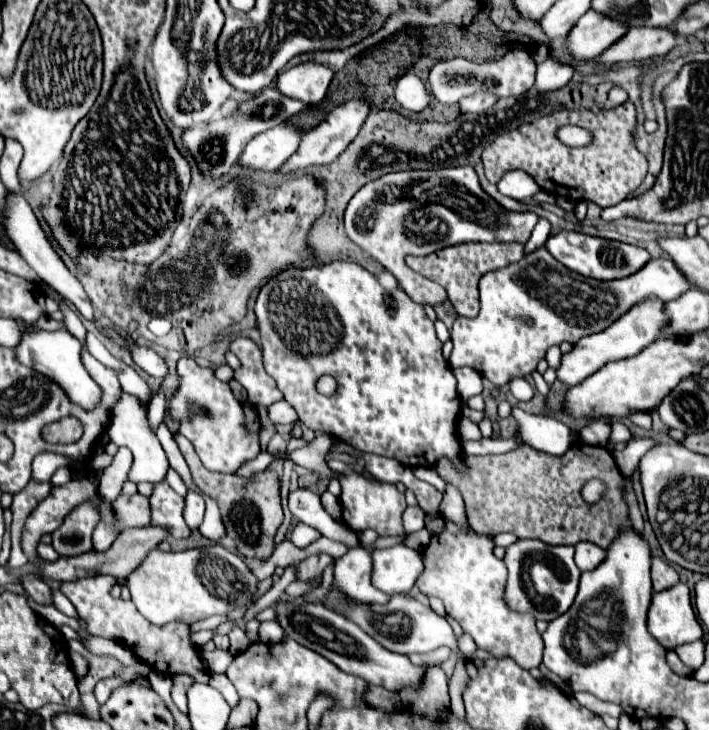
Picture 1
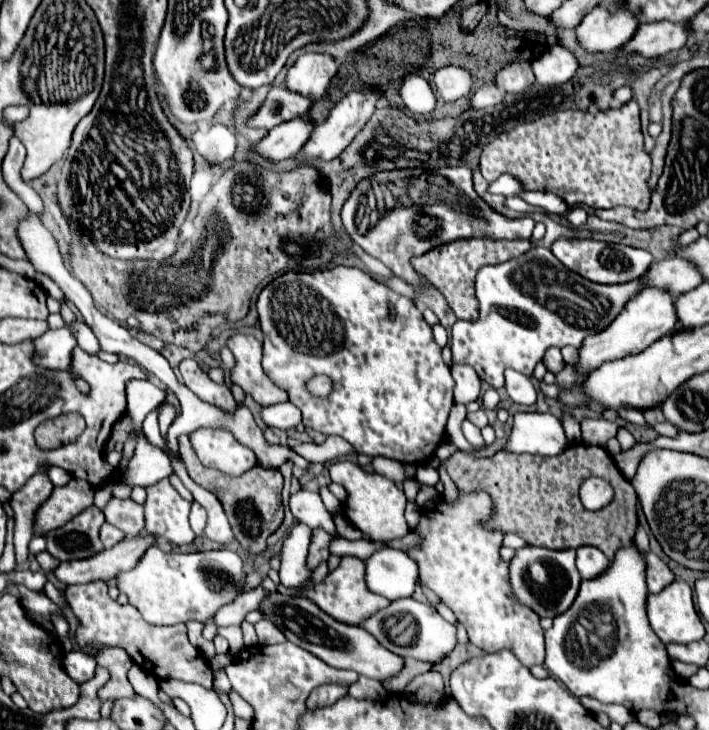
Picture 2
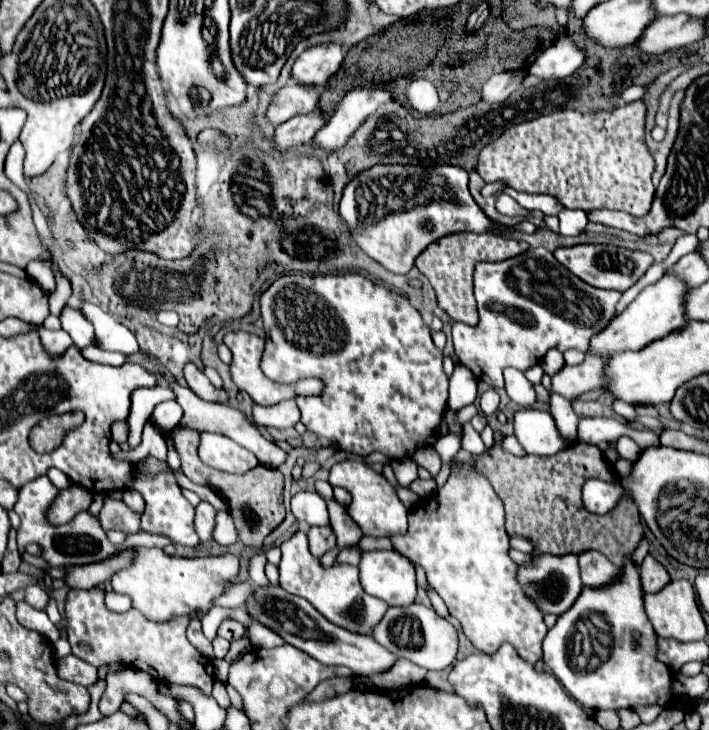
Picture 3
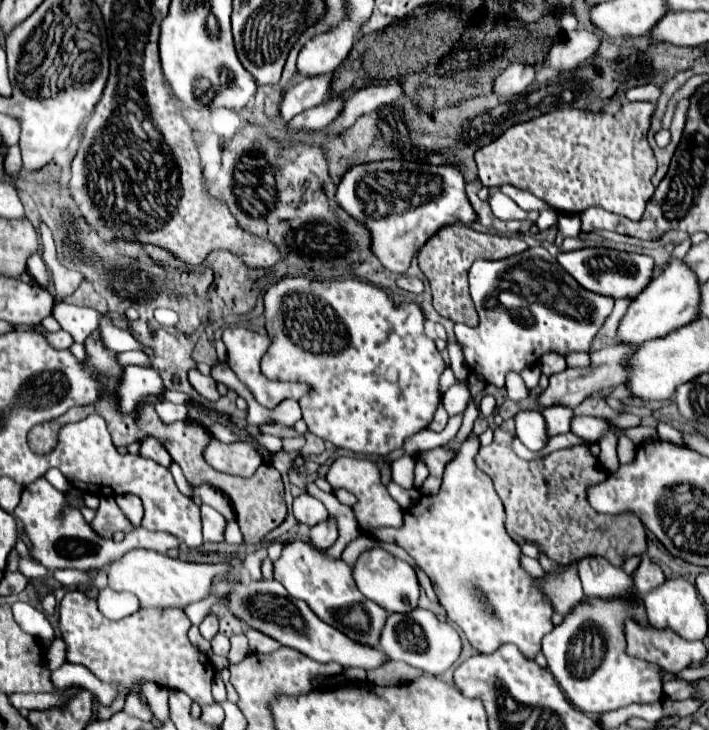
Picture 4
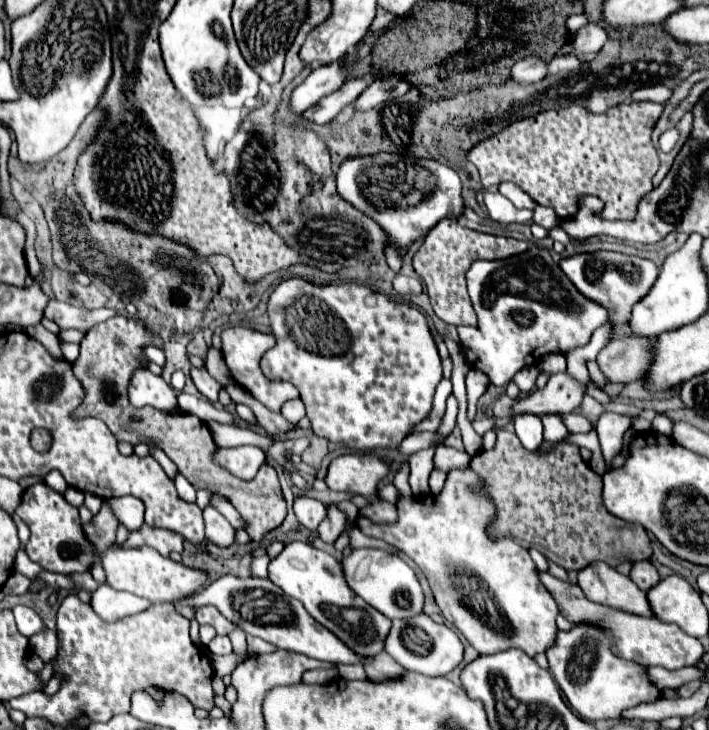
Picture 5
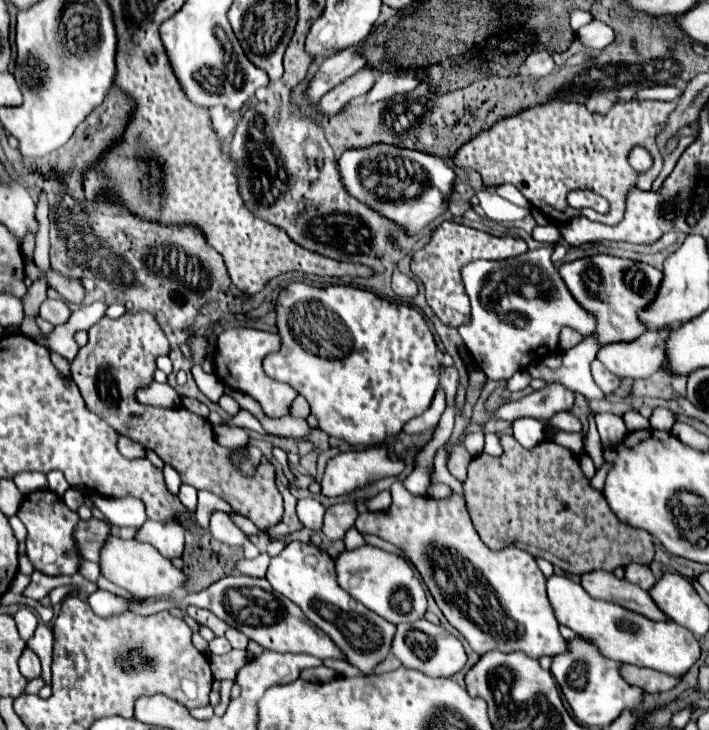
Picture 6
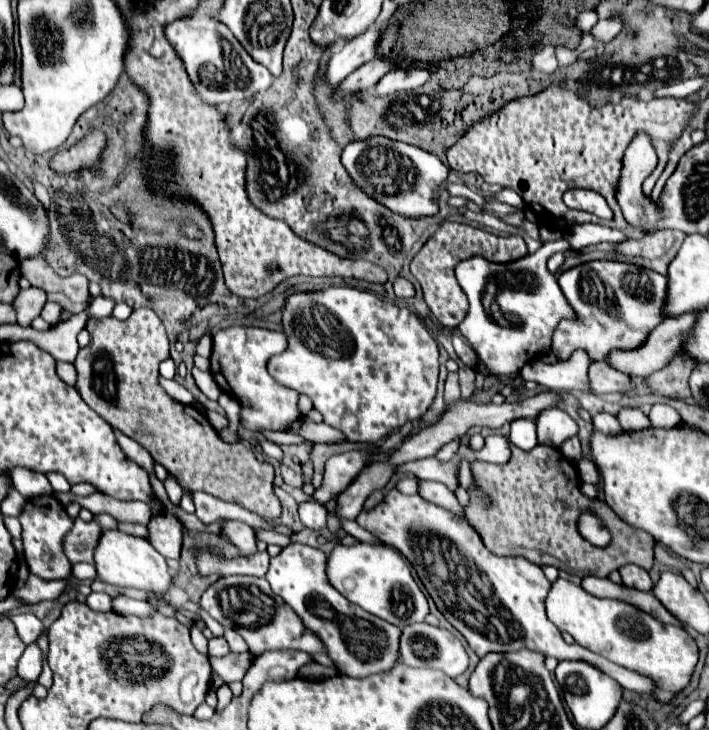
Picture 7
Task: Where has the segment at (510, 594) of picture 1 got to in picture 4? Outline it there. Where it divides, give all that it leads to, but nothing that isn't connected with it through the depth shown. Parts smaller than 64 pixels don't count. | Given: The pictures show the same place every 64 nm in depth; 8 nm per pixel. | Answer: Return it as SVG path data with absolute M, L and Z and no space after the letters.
M576 562L562 564L556 572L546 572L544 578L536 578L536 588L550 600L554 612L562 616L584 598Z

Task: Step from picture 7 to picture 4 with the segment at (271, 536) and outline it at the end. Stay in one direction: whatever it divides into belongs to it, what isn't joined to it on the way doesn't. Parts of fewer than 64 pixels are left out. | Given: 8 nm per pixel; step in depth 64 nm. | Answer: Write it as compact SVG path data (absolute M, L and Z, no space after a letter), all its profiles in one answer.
M192 486L192 490L194 490L194 496L198 496L204 504L216 508L226 520L234 520L232 506L228 504L228 498L226 498L222 492L212 490L212 488L208 488L208 486Z

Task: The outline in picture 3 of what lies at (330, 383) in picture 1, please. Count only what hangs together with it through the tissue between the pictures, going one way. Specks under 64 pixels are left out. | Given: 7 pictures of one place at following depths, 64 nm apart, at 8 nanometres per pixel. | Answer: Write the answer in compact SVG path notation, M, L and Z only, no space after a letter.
M228 332L224 336L224 344L230 348L232 352L232 364L230 364L230 374L232 374L232 380L234 384L238 386L240 392L246 392L250 394L250 398L260 404L260 406L272 406L276 402L282 402L282 400L290 400L298 394L322 394L324 392L324 382L320 378L306 378L306 380L300 380L296 382L294 386L286 386L286 384L276 384L272 382L270 378L264 376L262 368L260 368L260 358L262 358L262 352L264 352L264 340L254 336L254 334L248 334L248 332Z

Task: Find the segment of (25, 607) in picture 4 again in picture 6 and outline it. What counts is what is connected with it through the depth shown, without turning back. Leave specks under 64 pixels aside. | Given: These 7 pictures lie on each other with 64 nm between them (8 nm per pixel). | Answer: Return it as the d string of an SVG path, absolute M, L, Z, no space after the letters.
M20 608L16 614L14 614L14 620L18 624L18 632L24 640L30 640L36 626L38 626L38 616L30 610L30 608Z

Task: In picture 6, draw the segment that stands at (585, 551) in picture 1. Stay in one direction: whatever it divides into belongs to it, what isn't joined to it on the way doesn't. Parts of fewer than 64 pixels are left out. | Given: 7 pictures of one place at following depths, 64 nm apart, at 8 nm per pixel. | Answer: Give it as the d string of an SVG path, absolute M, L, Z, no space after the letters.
M592 570L582 576L582 588L596 600L606 600L612 604L620 604L622 608L636 610L638 614L650 620L668 620L652 602L650 594L640 586L628 582L626 578L618 580L614 572Z

